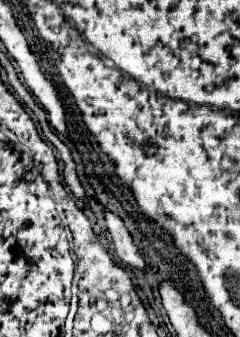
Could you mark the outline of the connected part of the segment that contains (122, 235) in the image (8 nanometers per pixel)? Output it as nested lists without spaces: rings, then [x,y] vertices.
[[[105,210],[103,216],[105,216],[107,230],[109,230],[111,238],[113,238],[113,246],[115,246],[117,258],[119,258],[121,262],[133,266],[133,268],[143,268],[145,262],[143,262],[141,254],[137,252],[137,248],[135,248],[131,236],[129,236],[129,232],[127,232],[123,220],[121,220],[119,216],[115,216],[113,212],[109,212],[109,210]]]

